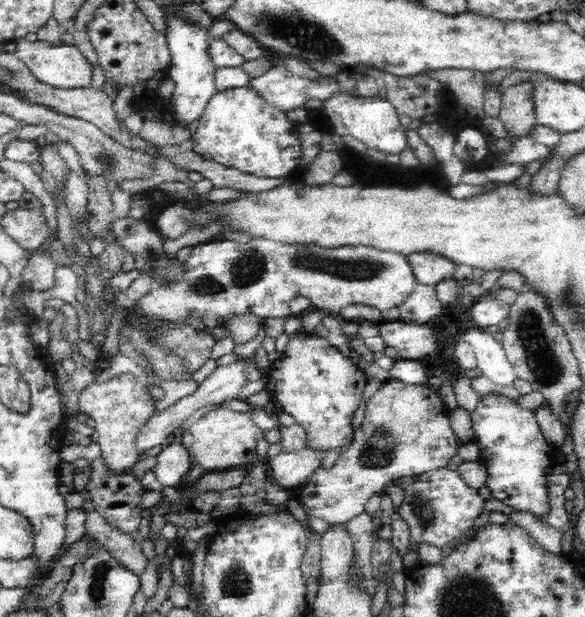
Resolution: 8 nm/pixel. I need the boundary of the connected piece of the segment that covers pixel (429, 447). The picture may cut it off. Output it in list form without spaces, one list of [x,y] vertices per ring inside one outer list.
[[[397,378],[385,381],[380,389],[367,402],[365,420],[354,430],[353,441],[341,451],[337,462],[329,469],[318,467],[308,480],[296,488],[296,496],[304,511],[313,518],[335,526],[348,526],[357,515],[365,512],[365,503],[375,492],[385,490],[387,481],[414,476],[423,471],[445,467],[458,455],[461,440],[450,426],[450,409],[438,392],[427,385],[412,385]]]

